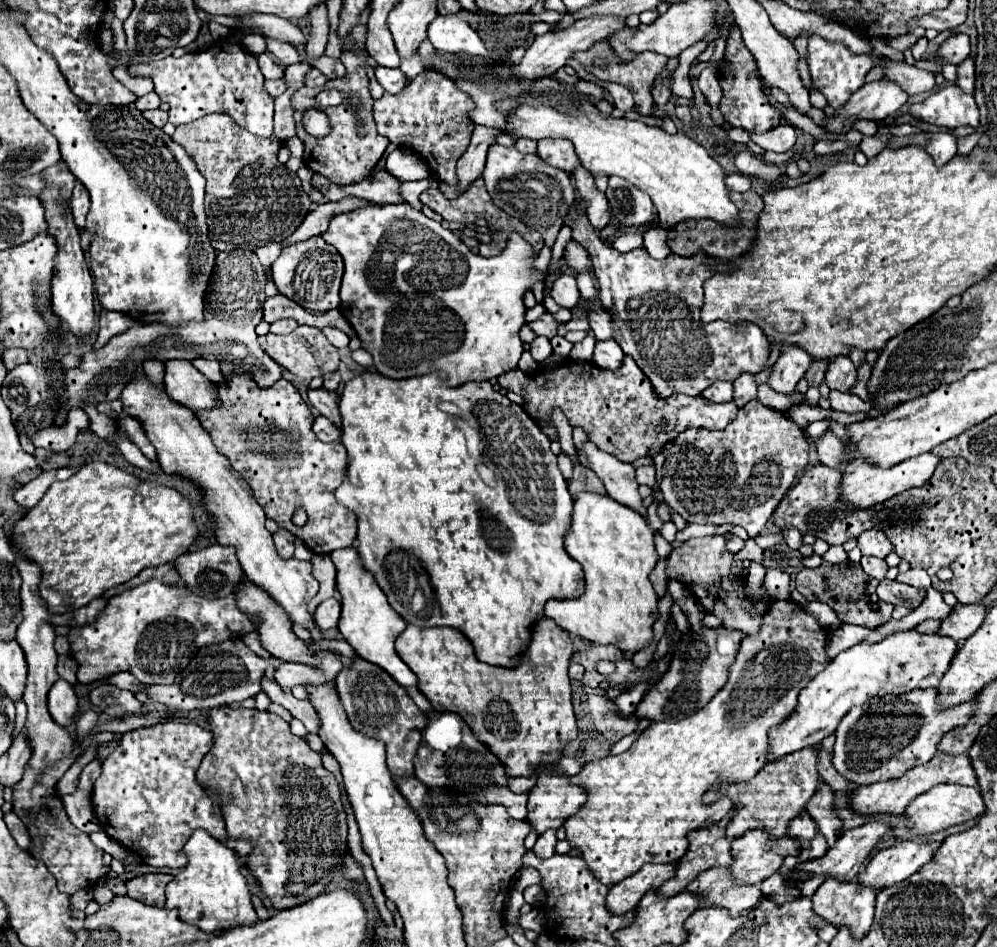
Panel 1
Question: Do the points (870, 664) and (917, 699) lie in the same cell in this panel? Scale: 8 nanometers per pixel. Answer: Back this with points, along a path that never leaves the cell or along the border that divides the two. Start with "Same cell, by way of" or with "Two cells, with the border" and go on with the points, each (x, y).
Two cells, with the border (860, 706), (865, 705), (873, 697), (880, 699), (887, 695), (900, 696), (900, 694), (906, 694), (906, 692), (911, 692), (915, 689), (937, 689)

